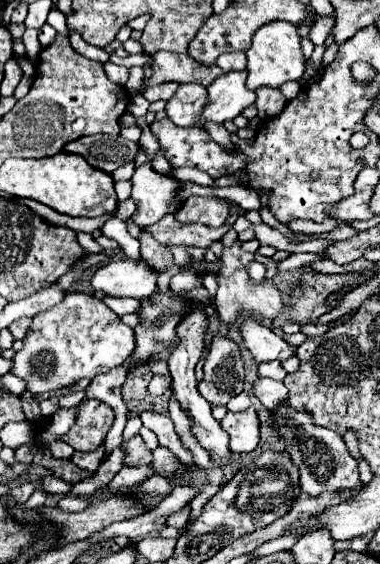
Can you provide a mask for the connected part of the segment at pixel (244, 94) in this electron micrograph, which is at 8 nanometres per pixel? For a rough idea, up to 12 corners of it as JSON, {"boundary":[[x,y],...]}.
{"boundary":[[229,71],[207,87],[203,121],[235,119],[255,103],[247,71]]}

